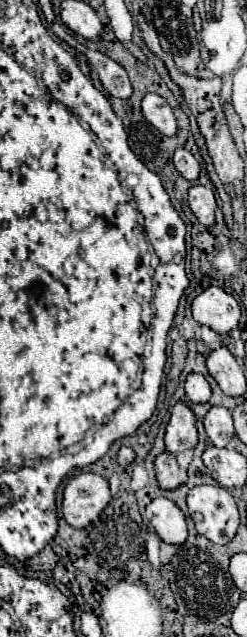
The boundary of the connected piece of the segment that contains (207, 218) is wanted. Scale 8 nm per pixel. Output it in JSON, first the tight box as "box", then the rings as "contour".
{"box":[189,185,217,227],"contour":[[[193,185],[189,189],[189,207],[197,215],[197,219],[211,227],[215,223],[215,211],[217,211],[217,201],[211,189],[203,185]]]}

